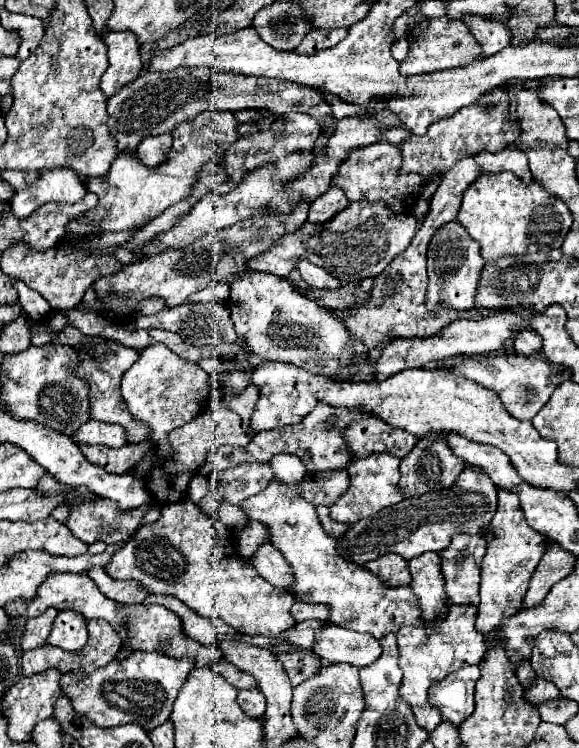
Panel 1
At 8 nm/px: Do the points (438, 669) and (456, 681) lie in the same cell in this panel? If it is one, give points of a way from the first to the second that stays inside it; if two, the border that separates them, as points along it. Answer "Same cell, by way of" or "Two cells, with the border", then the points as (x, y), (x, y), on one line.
Two cells, with the border (442, 721), (439, 708), (429, 702), (429, 688), (459, 668), (473, 664), (478, 665)

